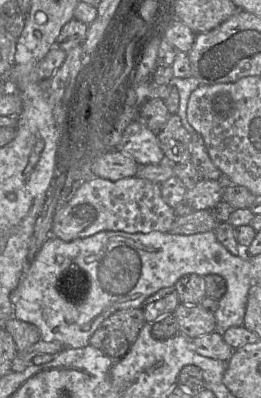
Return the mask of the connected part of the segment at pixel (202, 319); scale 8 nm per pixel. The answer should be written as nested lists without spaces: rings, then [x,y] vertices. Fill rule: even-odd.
[[[179,303],[173,315],[178,323],[178,332],[189,339],[208,334],[216,329],[214,312],[205,309],[200,304]]]

